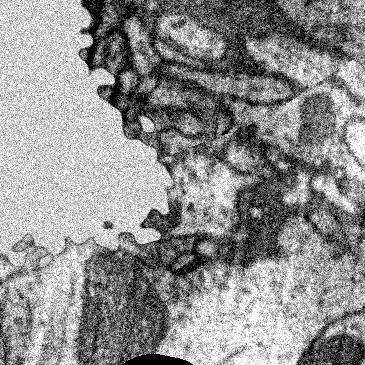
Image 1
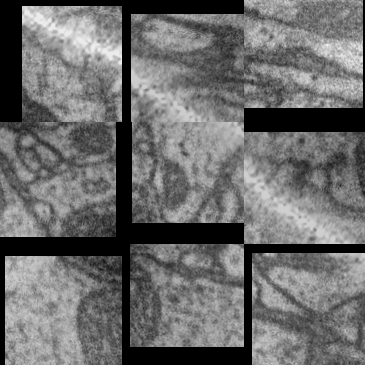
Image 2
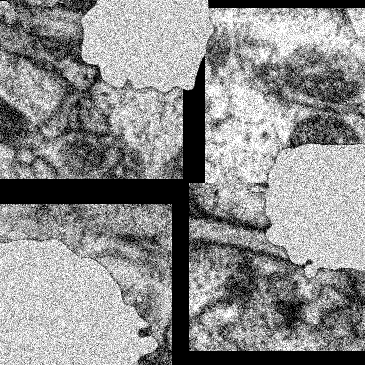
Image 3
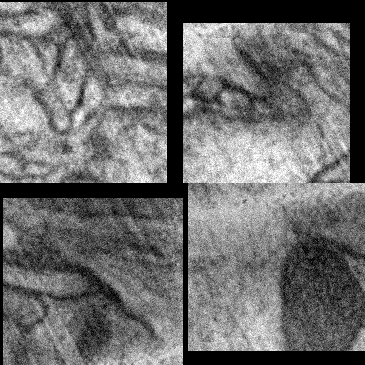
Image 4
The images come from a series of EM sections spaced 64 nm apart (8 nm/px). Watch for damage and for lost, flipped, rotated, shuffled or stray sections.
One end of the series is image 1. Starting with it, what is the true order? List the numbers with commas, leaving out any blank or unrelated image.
1, 4, 2, 3

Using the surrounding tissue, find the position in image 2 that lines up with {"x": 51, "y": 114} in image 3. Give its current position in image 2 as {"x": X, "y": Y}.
{"x": 78, "y": 113}

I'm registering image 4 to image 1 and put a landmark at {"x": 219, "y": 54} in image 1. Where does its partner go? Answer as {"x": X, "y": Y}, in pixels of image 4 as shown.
{"x": 24, "y": 248}

